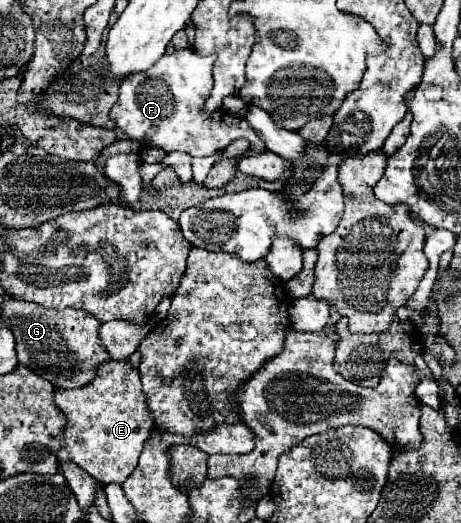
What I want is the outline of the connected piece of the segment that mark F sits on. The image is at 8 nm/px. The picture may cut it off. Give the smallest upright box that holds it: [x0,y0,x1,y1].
[111,50,265,156]

